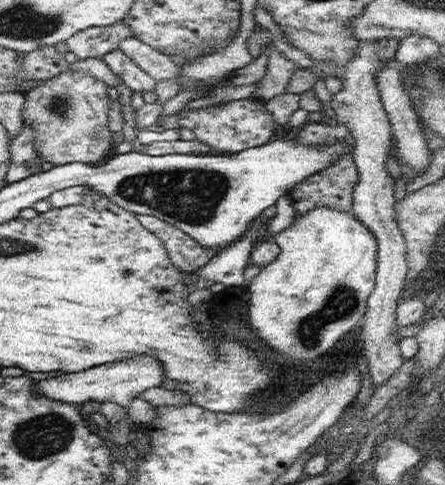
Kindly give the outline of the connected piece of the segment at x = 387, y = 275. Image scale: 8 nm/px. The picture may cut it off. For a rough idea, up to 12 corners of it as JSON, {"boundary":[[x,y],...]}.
{"boundary":[[398,39],[362,41],[333,121],[355,139],[351,211],[377,239],[360,323],[373,384],[406,360],[397,307],[409,270],[376,84]]}

